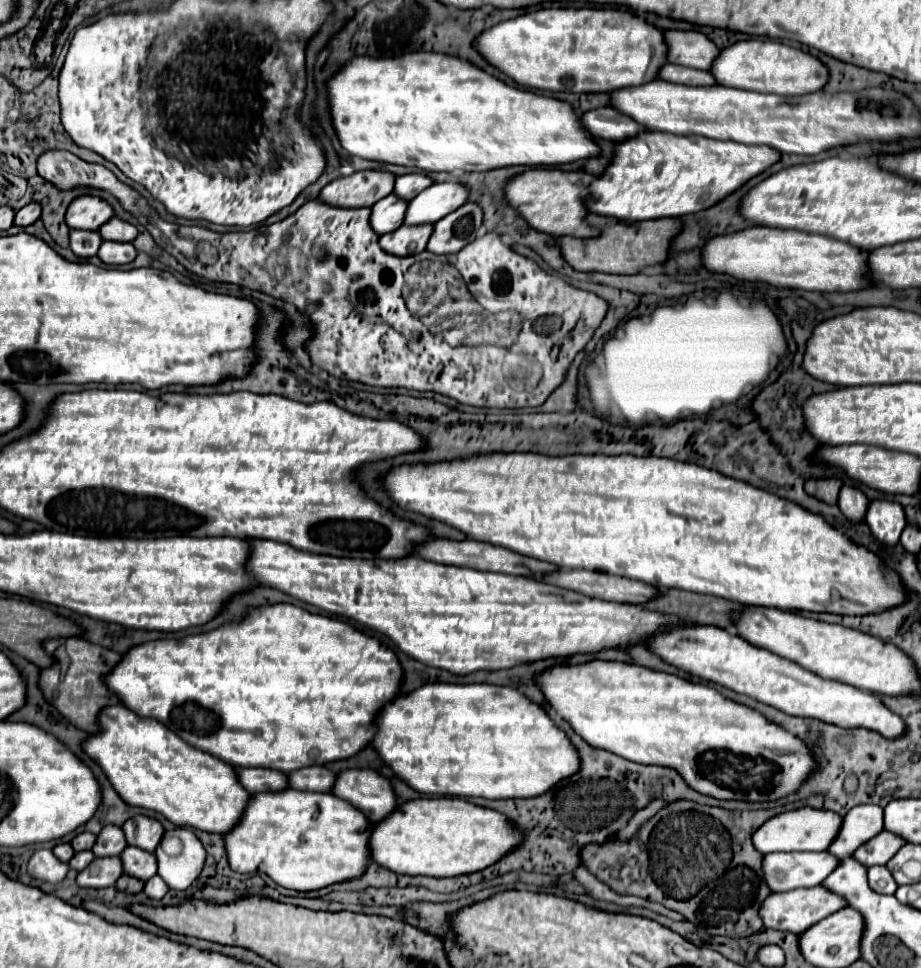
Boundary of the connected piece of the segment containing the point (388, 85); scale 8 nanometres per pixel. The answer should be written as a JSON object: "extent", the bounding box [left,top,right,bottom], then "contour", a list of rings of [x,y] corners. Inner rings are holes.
{"extent":[331,53,599,171],"contour":[[[405,53],[405,57],[355,57],[331,81],[331,115],[341,145],[355,157],[417,167],[423,171],[491,171],[511,165],[545,167],[599,157],[595,137],[581,125],[571,103],[503,83],[461,57]]]}

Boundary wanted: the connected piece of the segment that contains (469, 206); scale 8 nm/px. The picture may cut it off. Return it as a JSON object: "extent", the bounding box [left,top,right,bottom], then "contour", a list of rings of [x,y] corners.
{"extent":[427,203,483,255],"contour":[[[465,203],[461,209],[449,213],[435,223],[427,251],[437,255],[459,253],[469,241],[475,239],[483,223],[483,209],[477,203]]]}

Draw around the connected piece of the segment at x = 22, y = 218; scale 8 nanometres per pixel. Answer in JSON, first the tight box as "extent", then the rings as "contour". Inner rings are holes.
{"extent":[13,205,41,227],"contour":[[[25,205],[23,209],[19,209],[15,213],[15,223],[13,225],[19,225],[19,227],[27,227],[27,225],[33,225],[41,215],[41,207],[39,205]]]}

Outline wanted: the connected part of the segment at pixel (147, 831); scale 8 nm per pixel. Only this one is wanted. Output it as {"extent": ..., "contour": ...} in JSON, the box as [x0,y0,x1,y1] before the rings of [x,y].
{"extent":[123,815,163,851],"contour":[[[145,815],[131,817],[123,825],[123,831],[129,845],[135,845],[145,851],[155,851],[155,847],[163,839],[163,825],[157,819]]]}

